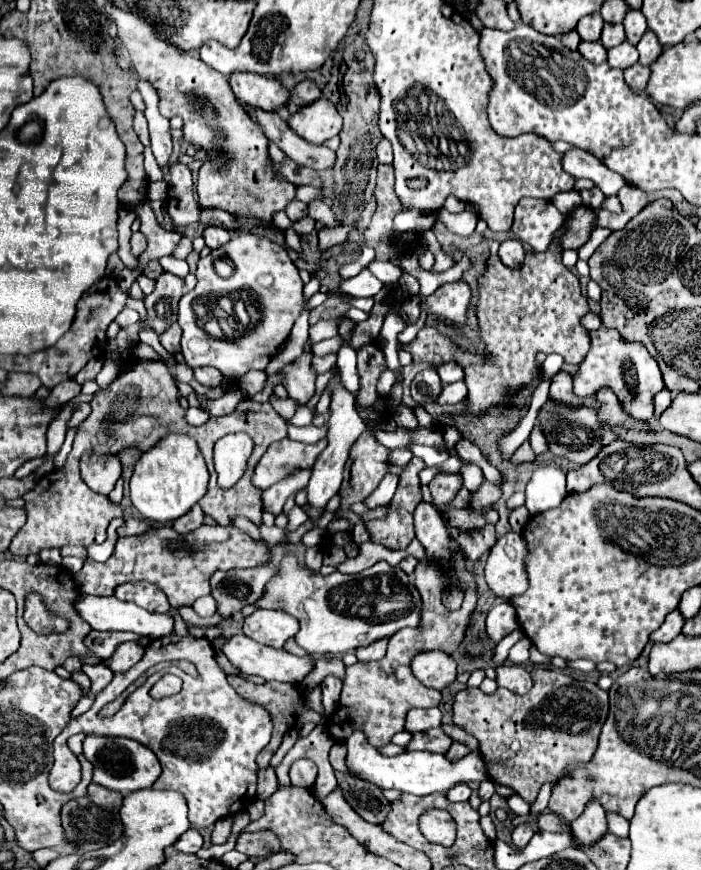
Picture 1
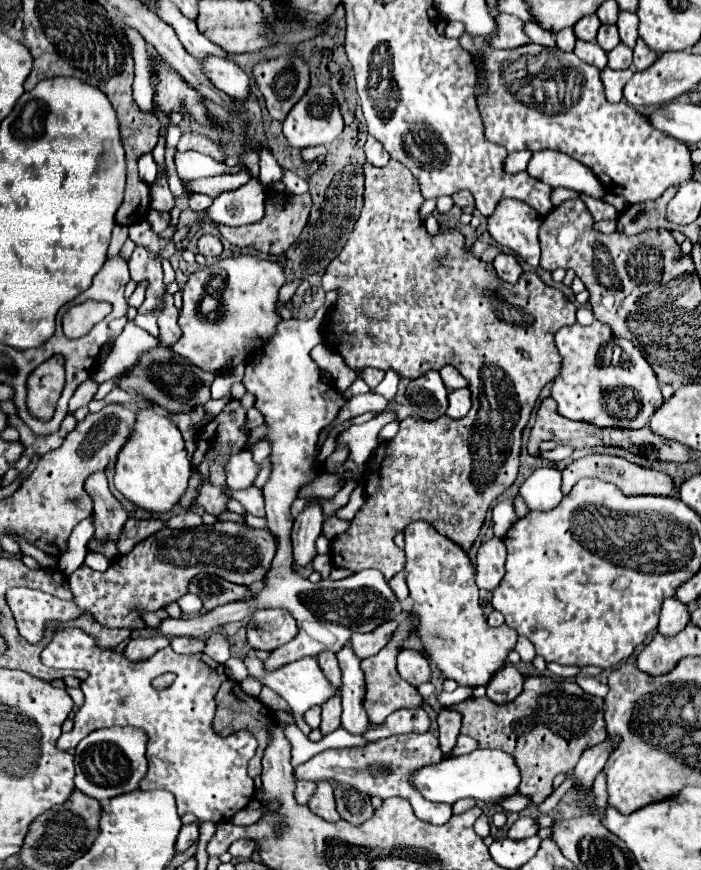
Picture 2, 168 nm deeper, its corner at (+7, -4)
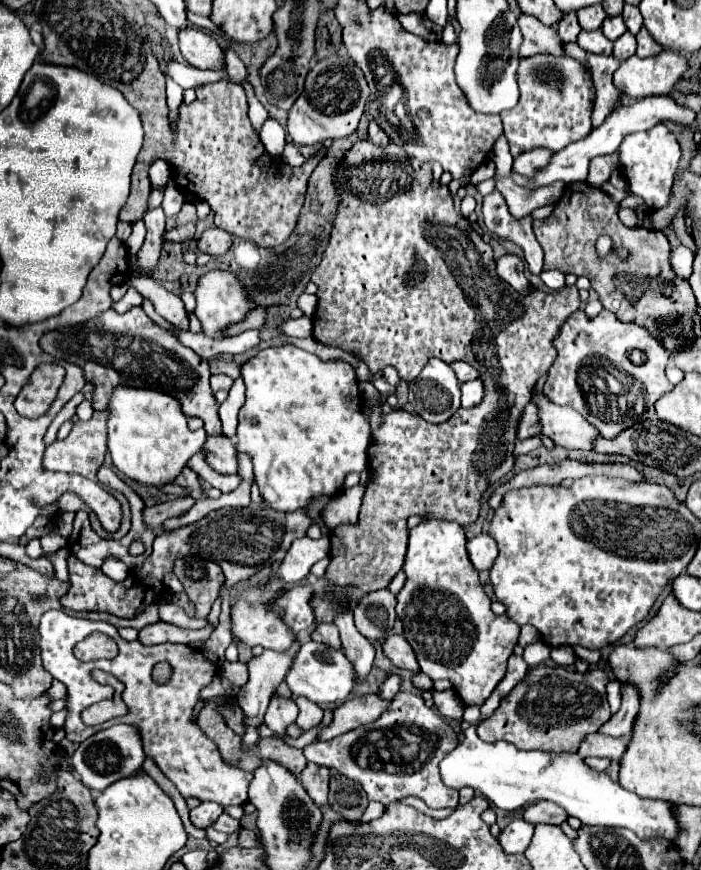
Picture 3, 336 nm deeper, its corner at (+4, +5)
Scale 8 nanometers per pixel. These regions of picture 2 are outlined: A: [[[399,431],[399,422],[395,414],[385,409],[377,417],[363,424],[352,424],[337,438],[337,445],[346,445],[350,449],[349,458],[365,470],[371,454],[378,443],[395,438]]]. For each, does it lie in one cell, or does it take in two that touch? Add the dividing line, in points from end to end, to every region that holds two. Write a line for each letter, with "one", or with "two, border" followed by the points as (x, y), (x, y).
A: two, border (395, 420), (389, 421), (376, 434), (378, 442)

